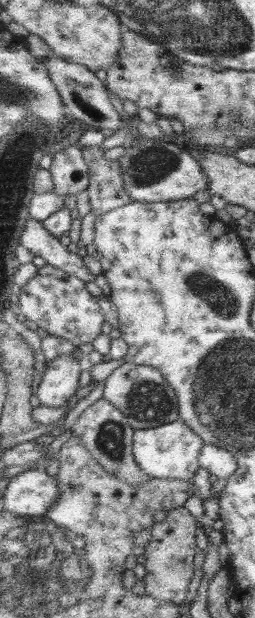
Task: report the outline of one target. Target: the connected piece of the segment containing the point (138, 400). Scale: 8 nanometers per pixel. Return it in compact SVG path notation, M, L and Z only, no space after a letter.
M127 362L115 367L103 380L101 397L125 416L128 426L133 430L157 427L179 420L175 393L161 373L151 366Z

